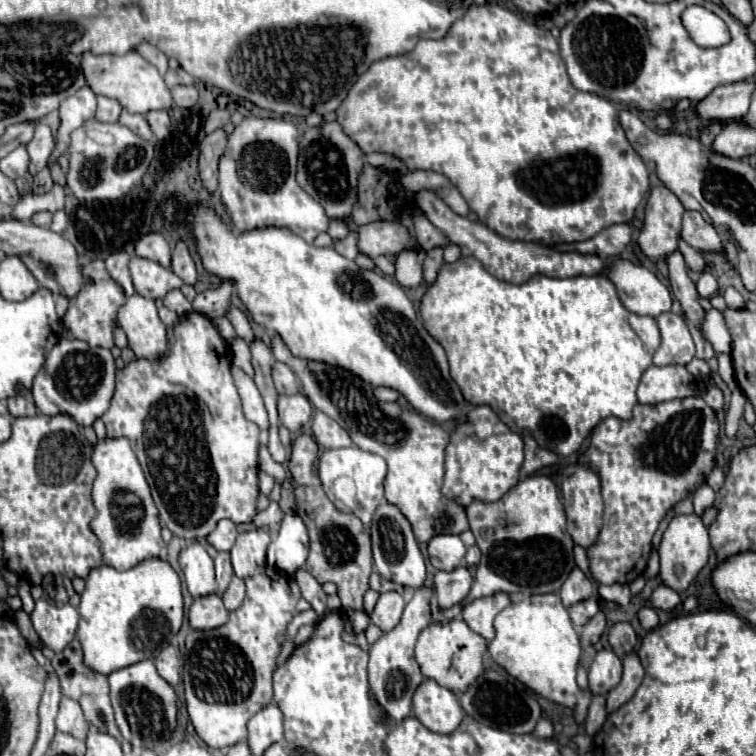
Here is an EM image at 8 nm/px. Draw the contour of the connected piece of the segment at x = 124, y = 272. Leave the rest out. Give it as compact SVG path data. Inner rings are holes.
M118 251L118 253L112 253L112 255L106 257L108 273L112 275L112 279L116 279L122 285L124 293L130 297L134 293L134 287L132 287L128 263L130 263L130 255L126 251Z

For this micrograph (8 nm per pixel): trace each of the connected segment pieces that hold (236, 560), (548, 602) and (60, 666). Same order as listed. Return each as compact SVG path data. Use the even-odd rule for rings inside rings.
M250 529L240 533L230 551L234 573L242 579L254 575L254 571L266 563L268 543L270 535L264 529Z
M556 593L530 595L512 603L496 615L494 631L496 637L488 643L488 651L500 667L542 697L574 709L578 721L586 719L592 695L590 691L580 691L576 685L576 669L582 653L580 637Z
M74 639L64 651L56 653L54 659L52 659L52 667L60 679L60 685L62 685L62 693L74 701L80 703L88 723L100 727L102 731L112 731L112 735L116 735L116 739L124 741L116 723L114 723L114 713L112 713L112 707L110 707L110 697L108 697L108 679L106 675L102 673L96 673L94 669L86 667L84 661L82 661L82 647L80 647L80 641Z

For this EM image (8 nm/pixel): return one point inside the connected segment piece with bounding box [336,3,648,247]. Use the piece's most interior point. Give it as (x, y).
(482, 105)

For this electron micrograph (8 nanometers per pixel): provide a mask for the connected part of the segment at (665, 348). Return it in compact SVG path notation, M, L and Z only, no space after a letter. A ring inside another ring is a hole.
M664 313L656 317L662 343L654 355L654 365L686 365L694 357L694 343L690 331L680 315Z

